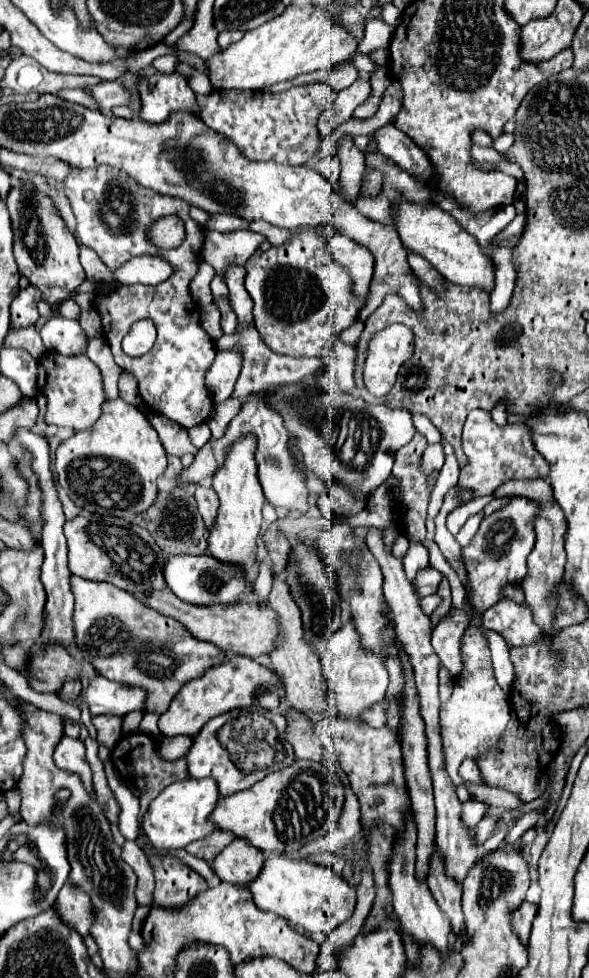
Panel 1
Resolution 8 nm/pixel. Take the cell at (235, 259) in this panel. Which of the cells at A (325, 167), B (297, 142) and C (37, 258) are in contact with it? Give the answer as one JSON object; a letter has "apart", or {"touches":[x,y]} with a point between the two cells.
{"A":"apart","B":"apart","C":"apart"}

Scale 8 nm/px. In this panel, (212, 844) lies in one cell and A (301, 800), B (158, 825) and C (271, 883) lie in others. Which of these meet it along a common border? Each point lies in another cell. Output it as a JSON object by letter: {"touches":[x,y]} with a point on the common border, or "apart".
{"A":{"touches":[228,830]},"B":{"touches":[200,839]},"C":"apart"}

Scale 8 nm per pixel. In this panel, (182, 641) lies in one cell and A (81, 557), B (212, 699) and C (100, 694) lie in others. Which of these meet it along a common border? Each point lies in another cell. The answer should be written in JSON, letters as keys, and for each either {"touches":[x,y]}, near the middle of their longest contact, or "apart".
{"A":{"touches":[109,583]},"B":{"touches":[192,679]},"C":{"touches":[129,685]}}

